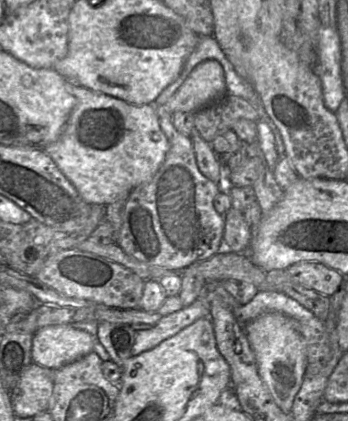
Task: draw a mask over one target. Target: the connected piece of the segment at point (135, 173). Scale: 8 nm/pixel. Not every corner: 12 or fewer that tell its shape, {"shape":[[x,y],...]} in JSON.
{"shape":[[73,82],[44,152],[86,203],[128,199],[169,150],[154,105]]}

